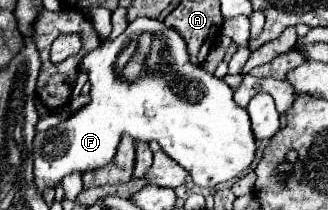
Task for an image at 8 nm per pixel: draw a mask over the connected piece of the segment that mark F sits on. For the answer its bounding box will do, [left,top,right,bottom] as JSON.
[34,18,256,194]

